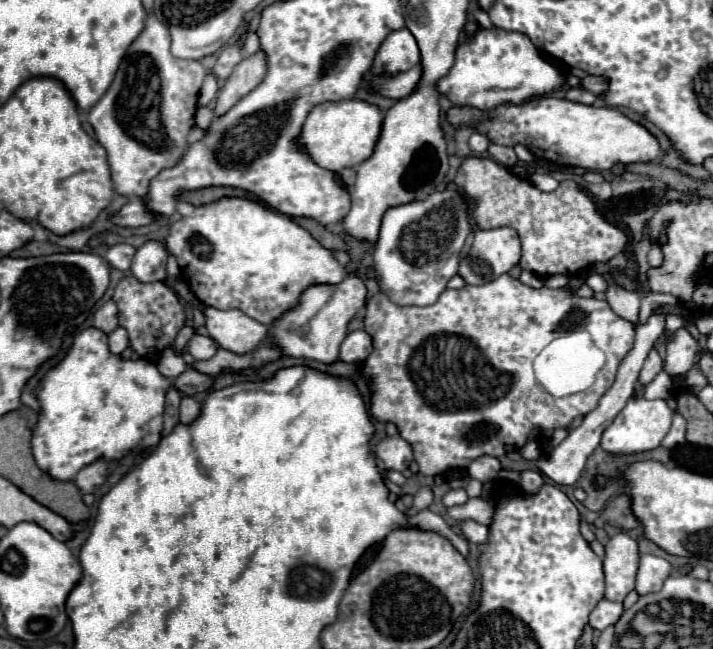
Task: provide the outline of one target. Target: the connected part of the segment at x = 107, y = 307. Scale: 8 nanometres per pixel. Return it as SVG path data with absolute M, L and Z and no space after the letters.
M108 300L96 314L94 314L94 326L102 330L104 334L110 334L118 328L118 308L112 300Z

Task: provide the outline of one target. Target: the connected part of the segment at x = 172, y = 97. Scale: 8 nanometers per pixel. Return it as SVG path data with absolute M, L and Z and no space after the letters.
M156 16L146 18L142 34L130 44L128 54L124 56L114 82L108 92L92 106L88 112L88 122L96 132L96 140L108 154L108 164L112 172L114 190L120 196L144 198L150 188L150 180L164 168L176 166L186 148L186 136L194 126L194 114L198 108L198 92L206 76L206 68L198 60L180 60L170 54L170 32L162 26Z

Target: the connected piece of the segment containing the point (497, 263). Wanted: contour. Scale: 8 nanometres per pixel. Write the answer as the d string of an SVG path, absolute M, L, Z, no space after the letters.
M514 228L476 230L470 256L460 260L458 274L466 284L488 284L510 272L520 256L520 238Z

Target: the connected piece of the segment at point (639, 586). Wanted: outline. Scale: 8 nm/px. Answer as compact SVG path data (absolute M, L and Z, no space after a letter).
M644 554L640 556L640 568L638 568L638 576L636 576L636 592L638 596L644 594L652 594L658 592L664 584L664 580L670 576L672 566L664 558L652 556L652 554Z

